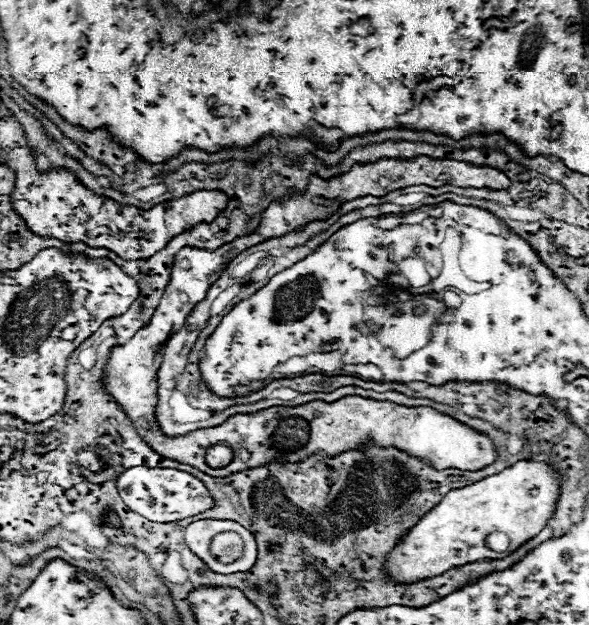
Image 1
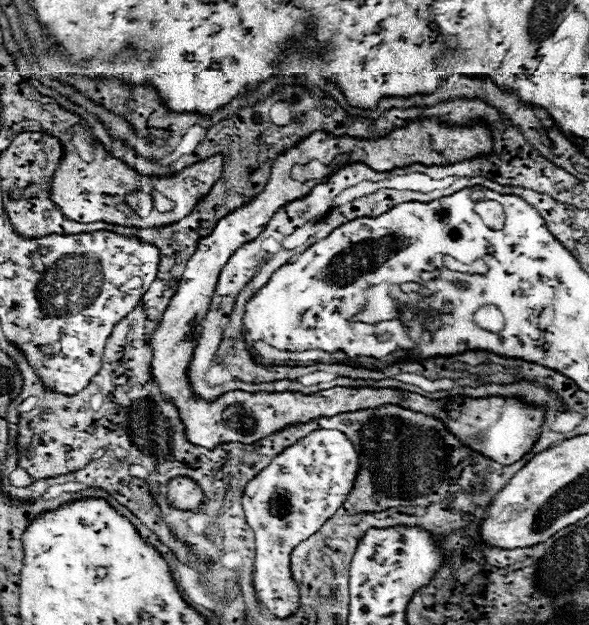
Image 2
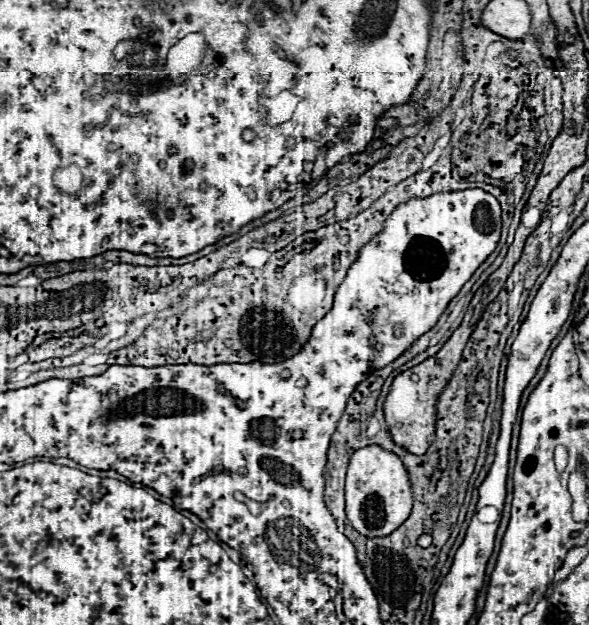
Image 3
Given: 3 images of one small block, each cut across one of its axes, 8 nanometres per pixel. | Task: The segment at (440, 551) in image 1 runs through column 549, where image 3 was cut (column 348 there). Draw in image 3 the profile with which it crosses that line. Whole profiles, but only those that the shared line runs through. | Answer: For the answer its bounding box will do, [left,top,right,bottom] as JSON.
[346,446,412,538]

